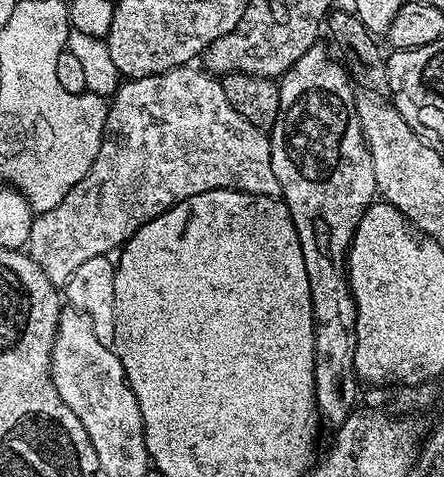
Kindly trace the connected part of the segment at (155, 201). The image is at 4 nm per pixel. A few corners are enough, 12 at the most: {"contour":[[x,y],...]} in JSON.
{"contour":[[200,66],[111,97],[29,230],[55,285],[187,197],[278,198],[266,132]]}

